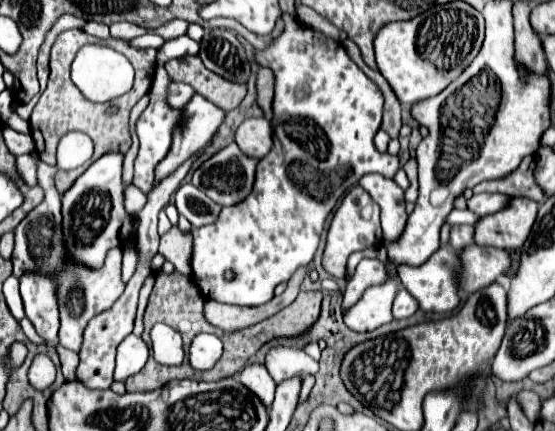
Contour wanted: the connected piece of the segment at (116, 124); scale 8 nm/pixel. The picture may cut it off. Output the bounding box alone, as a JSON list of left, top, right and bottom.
[31,29,155,165]

